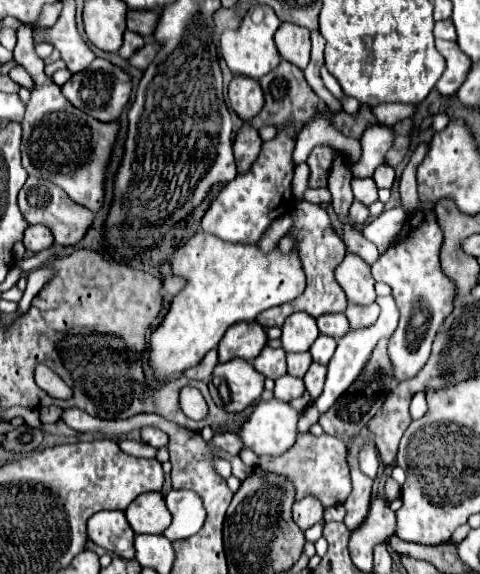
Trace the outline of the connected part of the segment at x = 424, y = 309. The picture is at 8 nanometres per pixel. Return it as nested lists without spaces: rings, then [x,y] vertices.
[[[419,208],[407,216],[407,222],[401,234],[391,242],[389,250],[371,266],[373,278],[385,282],[393,290],[393,298],[401,312],[399,326],[389,338],[389,356],[395,366],[395,380],[407,380],[423,368],[429,358],[433,338],[443,324],[445,316],[453,310],[455,302],[455,284],[449,280],[439,262],[439,248],[443,242],[443,232],[435,220],[431,208]]]

